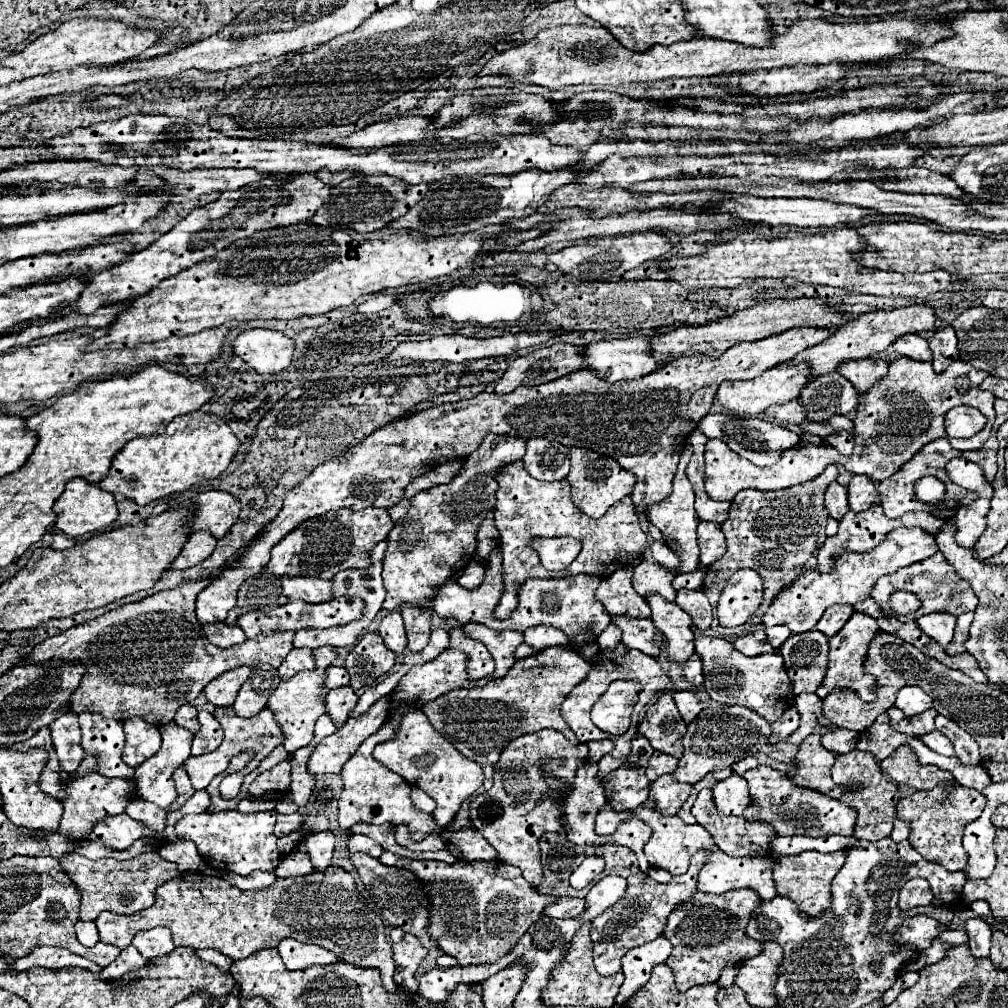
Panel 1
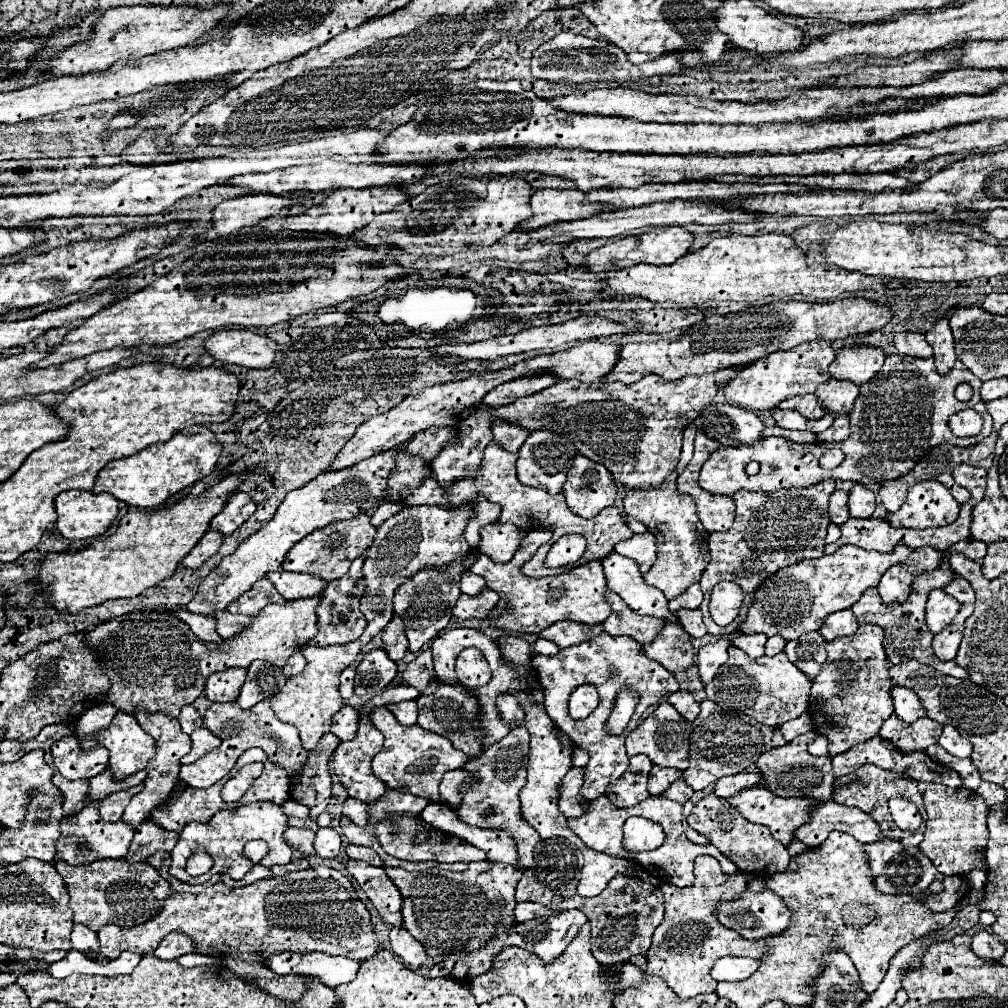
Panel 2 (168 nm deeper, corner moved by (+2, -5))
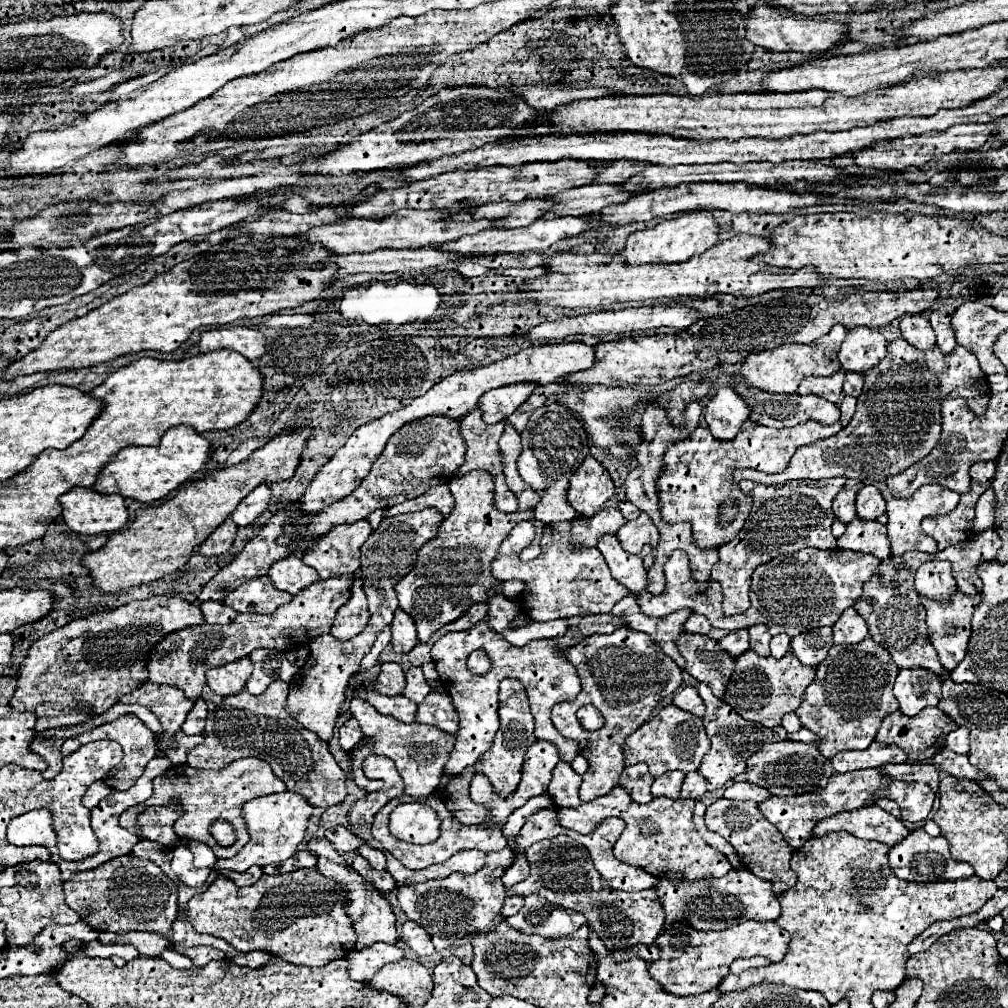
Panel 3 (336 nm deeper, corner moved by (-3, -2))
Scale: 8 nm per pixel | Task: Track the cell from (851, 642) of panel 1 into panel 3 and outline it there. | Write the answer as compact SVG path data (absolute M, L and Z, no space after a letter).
M872 637L856 645L834 645L828 657L816 667L816 679L804 693L804 705L796 711L802 725L820 737L820 753L834 757L840 751L868 749L874 741L882 719L898 711L898 701L892 693L898 669L890 653Z

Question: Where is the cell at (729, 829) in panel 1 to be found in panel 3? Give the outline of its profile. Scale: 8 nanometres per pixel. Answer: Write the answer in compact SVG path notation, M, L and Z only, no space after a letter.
M716 799L712 805L706 807L704 823L710 831L722 835L738 853L740 863L752 871L756 877L772 881L776 893L790 889L796 883L796 875L790 871L790 857L792 847L784 841L782 833L762 817L758 805L752 801L730 801L730 799Z

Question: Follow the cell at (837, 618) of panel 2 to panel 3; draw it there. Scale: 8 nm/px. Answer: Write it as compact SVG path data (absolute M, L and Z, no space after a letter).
M848 607L840 619L834 623L834 643L860 643L868 635L866 621L858 615L854 607Z

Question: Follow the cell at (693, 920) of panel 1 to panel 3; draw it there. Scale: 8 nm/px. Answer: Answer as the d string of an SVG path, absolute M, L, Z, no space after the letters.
M676 921L658 935L656 945L660 949L660 959L650 963L650 973L674 995L698 995L716 989L734 959L762 955L770 961L782 961L788 951L788 943L788 933L784 933L784 929L774 921L744 921L740 927L726 931L698 931L688 923Z

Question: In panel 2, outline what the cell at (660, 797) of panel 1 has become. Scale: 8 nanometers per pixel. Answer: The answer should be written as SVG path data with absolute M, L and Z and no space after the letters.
M679 778L679 780L675 780L675 782L667 788L667 792L663 792L663 796L669 798L669 800L677 800L677 802L685 804L685 802L693 796L693 788L687 786L683 778Z

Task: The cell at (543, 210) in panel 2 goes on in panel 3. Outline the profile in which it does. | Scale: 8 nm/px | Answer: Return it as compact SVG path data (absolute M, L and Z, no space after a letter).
M524 199L520 203L510 203L510 201L502 201L502 203L486 203L476 207L472 213L468 213L468 217L484 217L484 219L502 219L500 227L506 229L514 229L514 227L528 227L532 221L540 219L546 211L550 211L554 205L552 199Z

